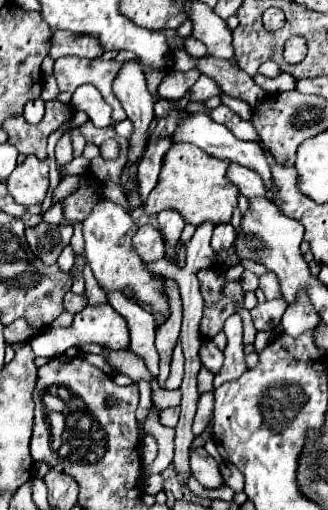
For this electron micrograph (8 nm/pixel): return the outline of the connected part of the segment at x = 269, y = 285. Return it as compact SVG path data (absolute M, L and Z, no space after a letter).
M271 272L259 276L259 288L263 290L263 294L265 294L269 300L281 298L281 294L279 294L279 282L277 282L275 274L271 274Z

